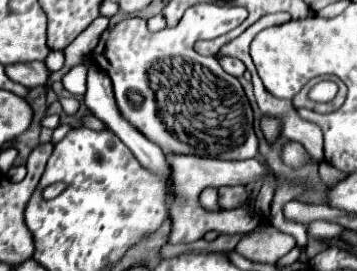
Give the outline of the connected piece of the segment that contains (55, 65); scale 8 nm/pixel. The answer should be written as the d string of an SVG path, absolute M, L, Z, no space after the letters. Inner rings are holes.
M61 49L57 51L51 51L45 59L45 65L49 67L49 71L59 71L63 65L65 65L65 53Z

